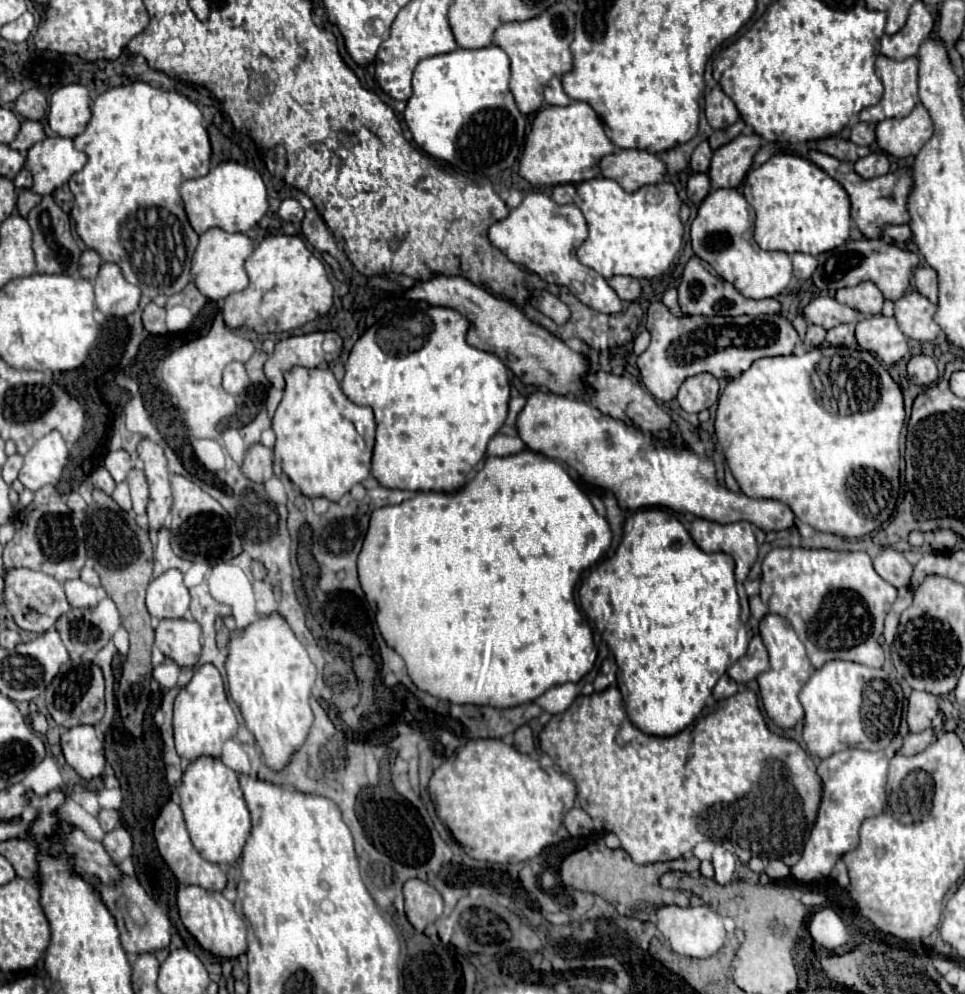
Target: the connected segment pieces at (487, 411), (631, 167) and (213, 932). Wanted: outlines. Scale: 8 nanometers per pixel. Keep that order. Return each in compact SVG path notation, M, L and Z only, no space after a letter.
M397 281L391 283L393 287L377 301L381 303L383 317L357 339L349 353L341 387L353 403L369 405L375 411L377 437L371 473L383 487L409 491L457 491L459 485L467 481L473 467L485 457L489 439L505 423L509 401L507 367L497 355L479 351L465 341L469 329L467 317L455 309L431 307L425 301L409 301L401 297L405 285Z
M621 149L601 161L601 173L617 181L625 191L637 191L645 185L655 185L667 175L665 163L647 151Z
M195 885L181 887L177 893L177 907L183 925L187 931L199 941L199 945L207 951L211 951L217 957L233 959L247 951L247 931L245 921L235 913L233 903L223 897L219 891L207 891Z

